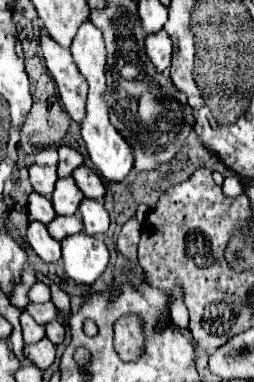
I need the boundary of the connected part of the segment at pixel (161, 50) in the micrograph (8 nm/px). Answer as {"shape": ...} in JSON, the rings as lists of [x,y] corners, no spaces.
{"shape":[[[165,30],[145,38],[145,52],[149,60],[155,64],[157,72],[163,72],[171,66],[171,40],[167,38]]]}

